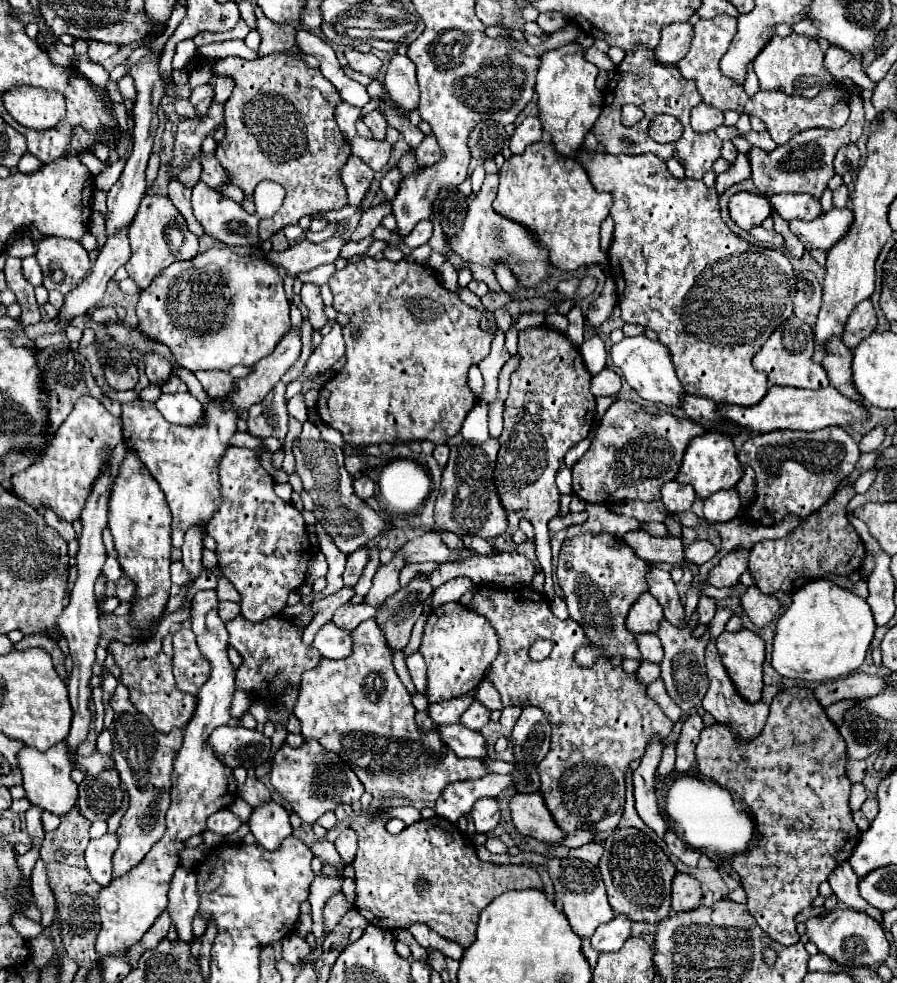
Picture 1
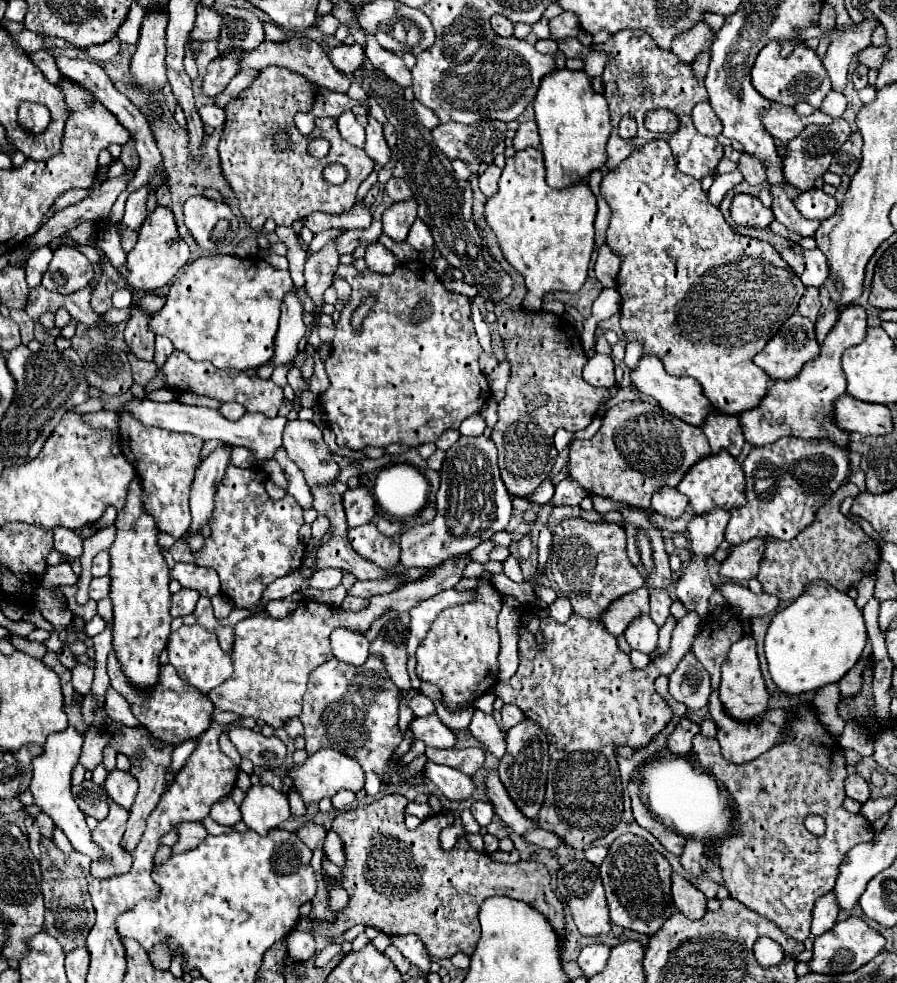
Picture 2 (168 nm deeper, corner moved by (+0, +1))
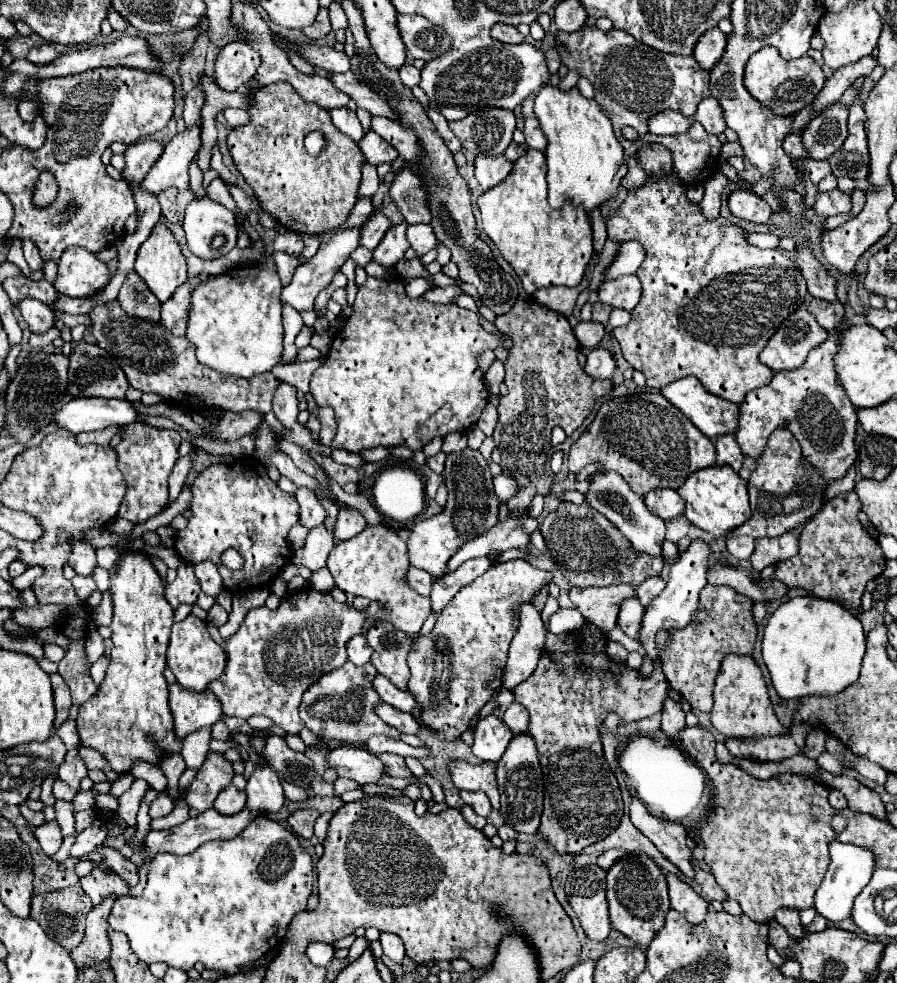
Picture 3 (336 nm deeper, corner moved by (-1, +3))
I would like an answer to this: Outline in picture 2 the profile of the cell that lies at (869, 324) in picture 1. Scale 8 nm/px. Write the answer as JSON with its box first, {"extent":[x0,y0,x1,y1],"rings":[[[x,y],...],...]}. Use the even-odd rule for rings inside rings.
{"extent":[740,306,868,446],"rings":[[[848,306],[844,312],[840,312],[840,318],[836,326],[830,330],[830,334],[824,340],[824,346],[820,350],[820,356],[812,362],[808,362],[800,376],[792,380],[776,380],[774,386],[768,390],[768,394],[762,398],[762,402],[740,414],[740,426],[744,430],[746,440],[752,446],[764,446],[778,436],[798,436],[798,438],[830,438],[838,446],[848,446],[848,432],[840,430],[832,420],[832,404],[838,396],[846,392],[846,378],[840,366],[842,352],[850,346],[856,346],[864,340],[864,334],[868,330],[866,324],[868,316],[862,306]]]}

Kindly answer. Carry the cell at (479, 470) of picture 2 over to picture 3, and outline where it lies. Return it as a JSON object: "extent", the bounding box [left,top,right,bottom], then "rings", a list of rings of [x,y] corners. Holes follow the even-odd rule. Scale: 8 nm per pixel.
{"extent":[407,448,499,578],"rings":[[[465,448],[463,452],[449,454],[443,476],[449,490],[445,510],[437,516],[417,522],[411,528],[411,536],[407,540],[411,566],[429,572],[433,578],[443,578],[449,558],[465,542],[481,536],[499,520],[499,504],[493,494],[493,476],[489,470],[489,462],[477,450]]]}

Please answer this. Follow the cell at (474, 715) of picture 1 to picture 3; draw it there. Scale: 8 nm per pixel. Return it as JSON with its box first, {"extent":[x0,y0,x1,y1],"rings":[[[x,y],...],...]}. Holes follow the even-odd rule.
{"extent":[473,716,513,764],"rings":[[[497,716],[479,718],[475,728],[475,742],[473,742],[473,754],[483,762],[497,764],[513,738],[513,732],[505,728],[505,722]]]}

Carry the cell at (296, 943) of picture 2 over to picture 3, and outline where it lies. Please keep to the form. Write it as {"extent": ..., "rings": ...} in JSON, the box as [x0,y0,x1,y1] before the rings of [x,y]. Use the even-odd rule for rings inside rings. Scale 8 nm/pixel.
{"extent":[307,942,335,966],"rings":[[[313,942],[313,944],[309,944],[309,948],[307,948],[309,960],[311,960],[313,964],[317,964],[317,966],[327,966],[327,964],[331,962],[333,954],[335,954],[335,948],[333,948],[331,944]]]}

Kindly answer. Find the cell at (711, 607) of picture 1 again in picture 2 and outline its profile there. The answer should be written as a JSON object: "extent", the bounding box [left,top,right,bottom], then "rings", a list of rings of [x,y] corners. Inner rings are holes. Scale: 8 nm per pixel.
{"extent":[496,614,702,848],"rings":[[[572,614],[566,624],[556,622],[554,618],[542,618],[540,630],[546,642],[544,652],[536,648],[536,636],[526,628],[518,626],[518,652],[520,652],[520,666],[518,672],[504,682],[498,682],[496,696],[504,704],[516,704],[528,718],[538,722],[548,740],[550,740],[550,766],[548,766],[548,786],[544,806],[538,812],[538,826],[558,834],[568,846],[572,848],[588,848],[594,840],[606,836],[622,818],[622,782],[620,770],[616,762],[616,748],[630,746],[630,748],[644,748],[652,742],[656,734],[660,734],[666,724],[672,720],[672,710],[654,690],[654,680],[660,674],[670,674],[684,654],[692,646],[692,638],[700,632],[702,618],[698,614],[686,614],[678,620],[672,632],[670,650],[650,660],[650,664],[642,670],[632,668],[628,654],[620,652],[616,644],[616,636],[612,636],[600,622],[592,622],[578,614]]]}

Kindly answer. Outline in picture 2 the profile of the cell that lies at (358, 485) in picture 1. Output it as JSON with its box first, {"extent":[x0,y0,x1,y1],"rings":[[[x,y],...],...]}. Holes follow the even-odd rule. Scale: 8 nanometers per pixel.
{"extent":[342,486,376,528],"rings":[[[364,486],[354,488],[354,490],[348,488],[342,494],[342,498],[344,498],[344,510],[346,510],[346,518],[348,518],[350,528],[368,524],[372,520],[372,516],[376,514],[374,498],[368,492],[368,488],[364,488]]]}

